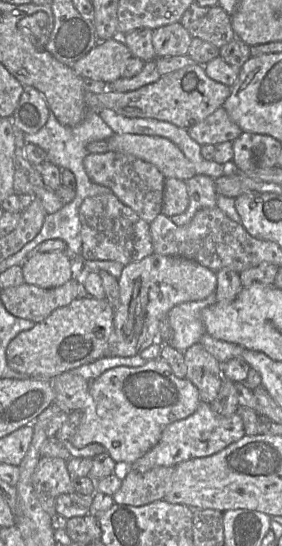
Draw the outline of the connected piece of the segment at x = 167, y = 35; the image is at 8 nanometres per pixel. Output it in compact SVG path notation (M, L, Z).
M172 23L153 31L152 44L156 57L188 55L192 36L180 23Z

